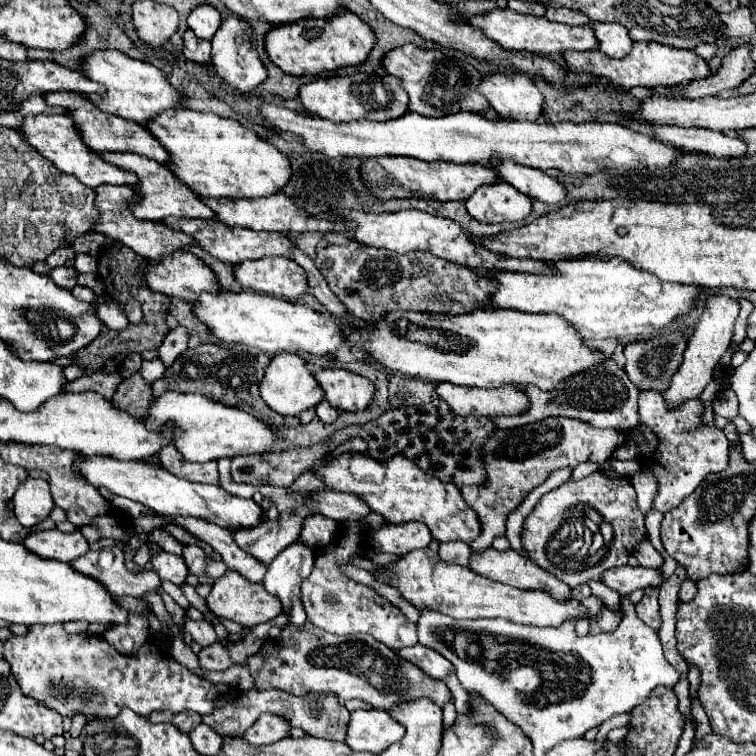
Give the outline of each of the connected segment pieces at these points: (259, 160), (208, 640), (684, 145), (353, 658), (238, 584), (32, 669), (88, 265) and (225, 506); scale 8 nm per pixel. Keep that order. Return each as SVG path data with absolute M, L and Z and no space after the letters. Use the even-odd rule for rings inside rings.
M169 109L147 123L147 127L171 153L171 171L201 197L259 199L279 193L291 179L289 159L237 119L191 109Z
M185 615L183 631L191 633L193 641L197 641L201 647L209 647L211 643L215 643L215 631L213 631L211 623L207 623L207 621L193 621Z
M671 123L649 125L651 135L663 143L671 143L685 151L699 151L713 157L743 157L747 155L747 145L739 137L729 137L703 127L675 127Z
M309 621L303 627L295 627L287 623L281 629L281 635L277 639L267 639L259 651L259 655L251 655L247 659L249 671L255 679L255 689L281 689L291 695L307 695L307 693L333 693L339 697L339 703L345 703L349 699L361 699L367 705L383 711L391 711L399 703L415 701L421 697L431 699L435 705L443 707L447 701L453 699L449 687L443 681L431 679L429 675L423 675L419 667L413 663L407 663L407 659L399 659L399 653L393 649L387 649L383 643L379 643L371 635L333 635L327 633Z
M227 571L221 579L217 579L213 583L213 591L207 597L207 605L215 615L231 619L231 621L235 621L243 627L255 627L255 625L271 621L271 619L275 619L277 615L283 613L281 611L283 605L279 603L279 599L275 599L275 595L267 593L267 589L261 583L251 583L235 571Z
M33 625L29 627L27 635L11 637L5 643L3 653L5 661L11 665L11 671L21 691L67 717L73 717L75 711L85 713L87 719L115 717L123 705L127 705L141 717L149 717L153 711L171 711L171 713L195 711L201 715L209 715L215 707L223 707L225 703L237 697L233 689L225 685L215 685L209 679L191 673L187 667L183 667L177 661L165 661L161 653L155 649L155 643L151 639L133 657L125 657L95 633L69 635L63 631L61 625Z
M79 253L75 259L75 269L79 273L97 273L97 259L93 255Z
M85 457L75 465L75 469L95 487L107 487L111 493L127 497L131 501L139 501L151 507L155 513L171 515L171 517L195 517L207 519L219 527L231 529L251 529L263 521L263 509L253 499L241 499L227 493L219 485L203 485L191 483L171 475L163 467L151 467L143 461L119 461L111 457Z

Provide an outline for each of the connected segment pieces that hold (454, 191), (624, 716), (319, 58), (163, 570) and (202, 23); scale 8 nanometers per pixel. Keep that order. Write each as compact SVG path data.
M369 157L363 161L363 179L367 187L371 187L371 193L377 195L381 201L393 199L393 197L429 197L437 201L465 201L471 197L471 193L487 183L499 183L495 179L491 167L487 165L455 165L447 161L421 161L415 157Z
M622 713L622 714L615 715L612 718L605 721L599 727L599 732L596 736L597 741L604 741L609 731L611 731L616 727L622 727L627 725L630 719L631 719L630 713Z
M343 13L343 15L335 15L329 19L301 19L289 25L279 25L273 27L267 37L265 37L265 47L267 47L267 55L271 57L271 61L275 65L279 65L285 73L289 75L321 75L321 73L331 73L335 69L343 69L343 67L357 67L363 65L367 61L369 51L375 47L375 33L371 33L371 27L367 27L367 23L363 23L355 13Z
M159 551L151 559L151 567L153 567L153 571L157 571L157 575L161 579L171 581L175 585L181 585L189 575L189 569L187 569L183 557L177 557L177 555L171 555L165 551Z
M203 3L199 7L195 7L195 11L191 11L189 19L187 19L191 31L201 37L201 39L211 39L221 23L221 15L219 11L209 5L209 3Z

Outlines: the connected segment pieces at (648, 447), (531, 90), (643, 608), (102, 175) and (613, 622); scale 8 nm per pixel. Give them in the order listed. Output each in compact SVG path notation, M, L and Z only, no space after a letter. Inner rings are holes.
M641 391L639 393L639 423L637 423L637 435L643 437L643 441L635 441L637 449L639 449L639 461L645 469L649 469L655 479L657 479L657 495L653 499L653 509L659 513L667 513L673 507L677 507L687 495L691 495L699 483L709 475L709 473L717 473L723 471L727 467L729 461L729 443L727 437L723 435L723 431L719 431L713 425L703 425L703 403L701 399L689 399L687 403L679 405L679 407L667 407L667 401L655 393L655 391Z
M525 73L483 75L479 91L505 119L537 121L543 115L545 97Z
M647 587L645 589L645 595L643 599L637 603L637 615L641 621L645 621L649 627L653 627L655 631L659 629L659 603L657 603L657 595L659 595L659 589L655 587Z
M27 115L21 125L21 131L27 137L27 141L59 171L75 175L87 187L99 187L103 183L111 183L111 185L135 183L135 175L131 175L131 171L119 171L117 167L111 167L111 163L103 161L99 153L91 151L83 143L83 137L79 137L79 129L75 127L75 121L69 115Z
M603 605L599 614L589 620L590 634L597 635L614 631L621 622L622 616L621 607L617 612L612 612Z

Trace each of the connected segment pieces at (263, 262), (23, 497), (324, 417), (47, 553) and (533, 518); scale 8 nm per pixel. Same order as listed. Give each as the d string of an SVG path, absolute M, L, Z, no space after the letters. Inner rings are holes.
M289 257L243 261L235 265L235 279L243 289L275 295L287 301L297 301L309 289L305 269Z
M27 479L19 485L13 495L15 517L23 527L33 527L39 521L47 519L55 507L51 487L45 479Z
M321 401L319 405L317 405L317 417L323 421L323 423L335 423L335 419L337 419L337 409L333 409L327 401Z
M57 529L31 533L23 539L23 545L31 553L35 553L43 559L57 559L57 561L65 561L65 563L71 563L71 561L83 557L91 549L89 541L83 537L81 531L61 533Z
M591 473L589 477L585 477L581 481L571 481L571 483L565 483L549 493L545 493L523 523L521 543L523 543L527 557L531 557L533 563L537 563L547 573L555 575L559 581L567 583L571 589L577 589L579 585L583 585L591 579L601 581L603 571L627 563L627 557L633 553L633 549L649 537L643 521L645 521L645 517L637 509L635 489L627 479L615 483L615 481L609 481L607 477L603 477L601 473ZM565 539L569 539L569 543L565 547L561 547L561 541L565 541Z

